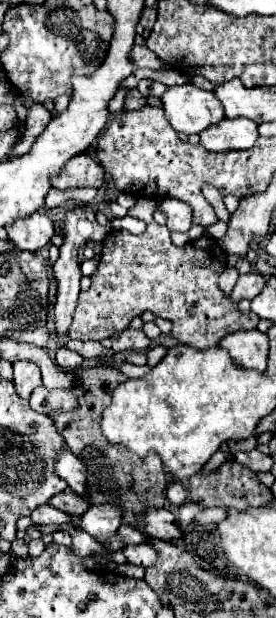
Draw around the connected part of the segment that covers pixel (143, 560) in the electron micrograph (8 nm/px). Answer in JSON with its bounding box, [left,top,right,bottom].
[122,544,156,568]

